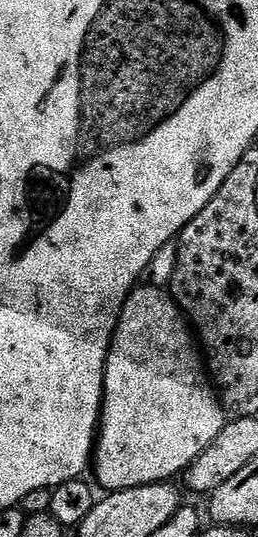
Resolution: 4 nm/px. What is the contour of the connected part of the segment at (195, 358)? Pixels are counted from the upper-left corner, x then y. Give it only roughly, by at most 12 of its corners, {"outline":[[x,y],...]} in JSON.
{"outline":[[170,292],[107,352],[98,488],[170,482],[229,420]]}

